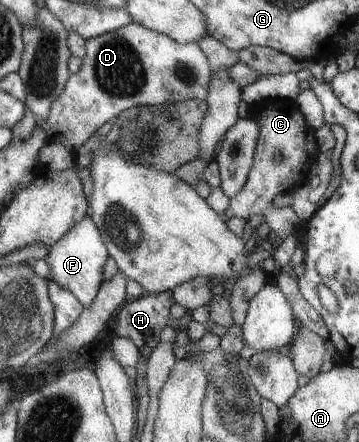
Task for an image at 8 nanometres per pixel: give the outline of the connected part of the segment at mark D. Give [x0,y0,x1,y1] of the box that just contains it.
[43,22,211,153]

